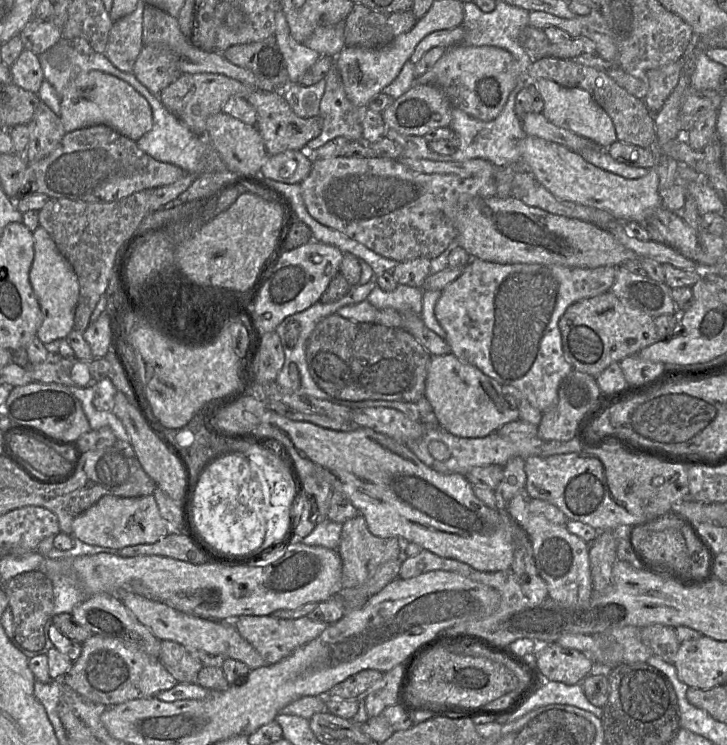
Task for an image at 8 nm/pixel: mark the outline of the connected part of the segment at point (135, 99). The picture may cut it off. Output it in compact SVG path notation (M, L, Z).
M91 70L70 80L60 96L60 118L66 133L93 125L106 125L118 133L139 140L153 126L150 105L129 83L112 75Z

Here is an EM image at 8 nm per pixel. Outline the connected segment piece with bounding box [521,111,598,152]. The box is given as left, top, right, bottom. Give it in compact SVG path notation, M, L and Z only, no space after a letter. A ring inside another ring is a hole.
M528 113L521 120L521 126L527 136L557 143L575 152L598 147L596 143L549 122L542 113Z

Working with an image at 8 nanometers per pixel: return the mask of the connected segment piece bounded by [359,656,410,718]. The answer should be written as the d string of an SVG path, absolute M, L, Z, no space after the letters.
M408 656L401 665L384 673L383 677L369 689L362 700L369 718L381 715L385 708L396 704L396 697L406 671Z

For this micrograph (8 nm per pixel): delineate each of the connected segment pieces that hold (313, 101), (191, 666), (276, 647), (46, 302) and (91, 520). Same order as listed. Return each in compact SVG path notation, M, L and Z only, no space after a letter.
M325 80L319 81L309 87L299 85L298 83L289 84L289 86L282 91L282 96L298 117L318 117L320 113L320 102L325 87Z
M163 640L158 659L177 682L196 683L203 667L221 668L224 657L195 653L177 642Z
M239 616L231 620L240 636L250 643L268 664L274 664L289 656L298 647L318 637L328 626L308 617L282 619L268 616Z
M41 226L33 231L34 258L29 273L30 283L39 301L42 322L36 337L44 344L56 339L65 339L74 329L74 315L79 298L77 275L57 248L49 233Z
M106 495L74 519L70 536L89 545L119 550L126 546L155 543L168 534L168 522L161 517L153 495L131 498Z

